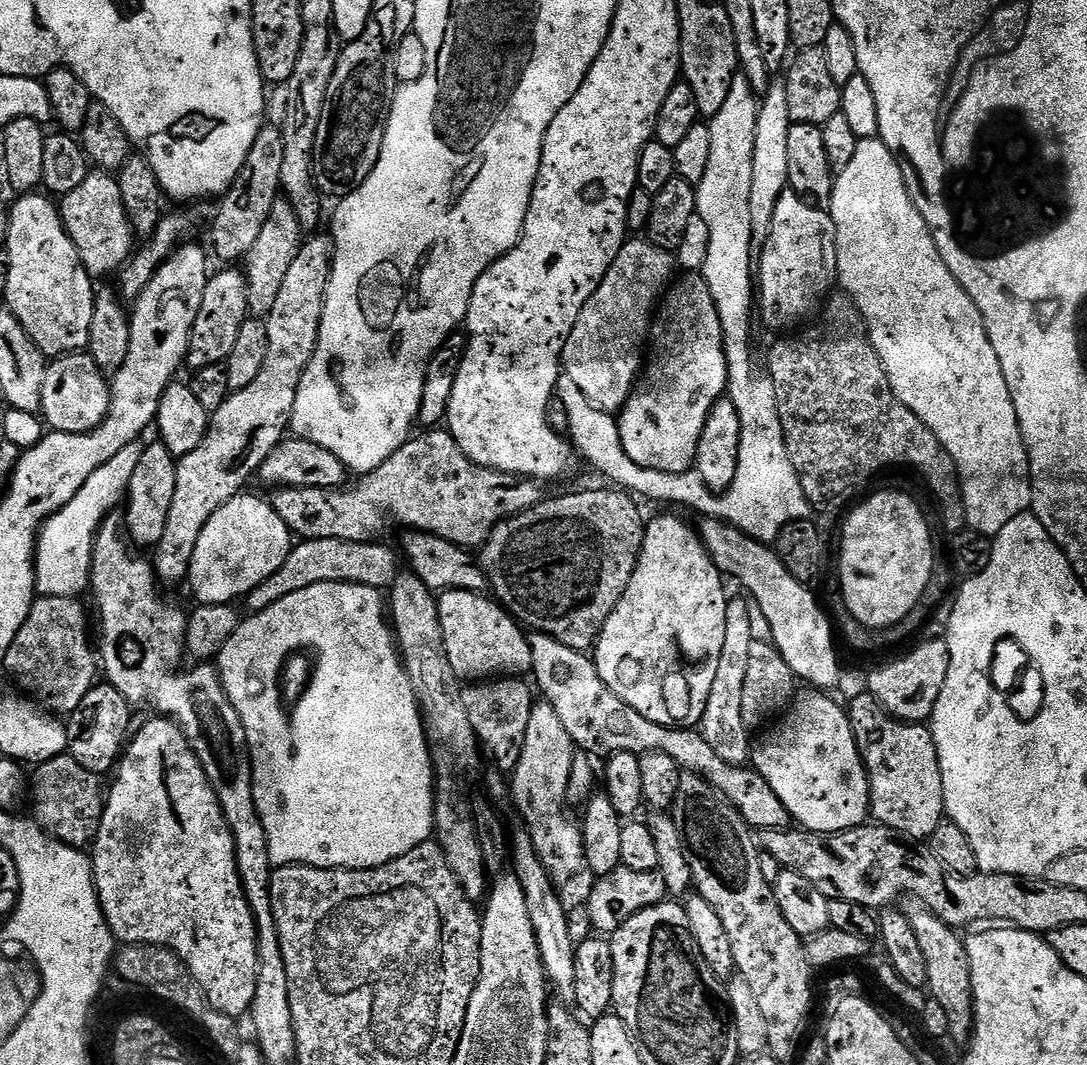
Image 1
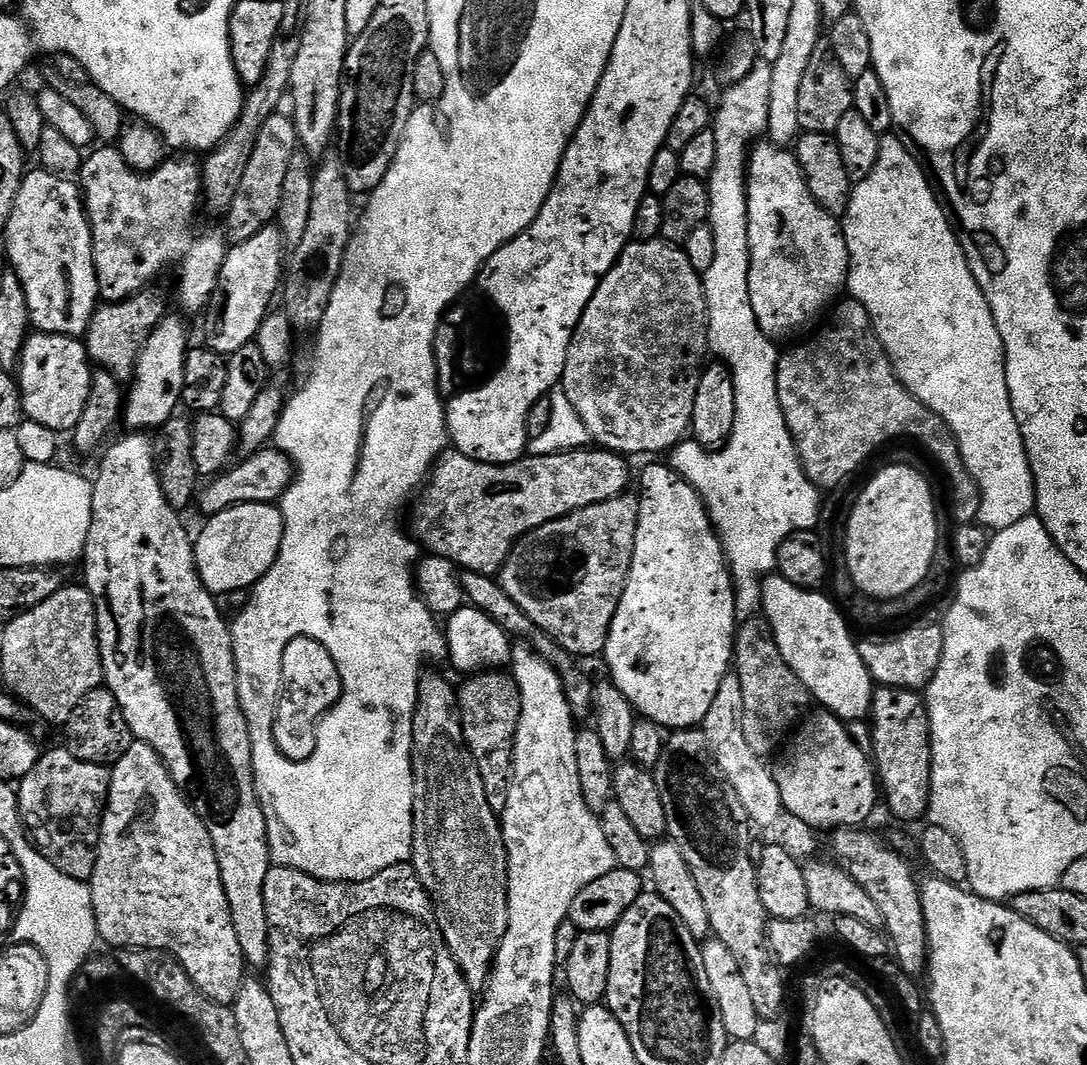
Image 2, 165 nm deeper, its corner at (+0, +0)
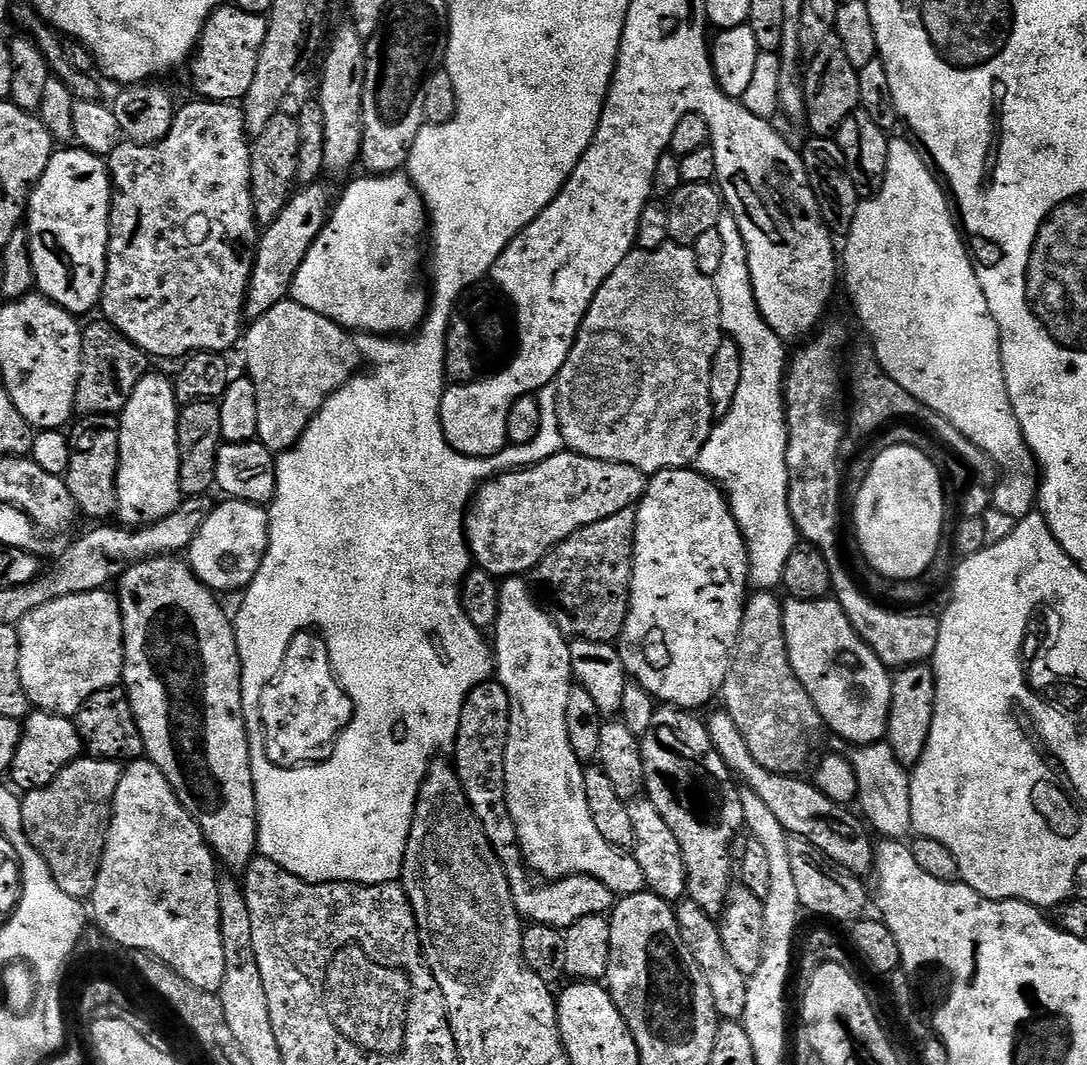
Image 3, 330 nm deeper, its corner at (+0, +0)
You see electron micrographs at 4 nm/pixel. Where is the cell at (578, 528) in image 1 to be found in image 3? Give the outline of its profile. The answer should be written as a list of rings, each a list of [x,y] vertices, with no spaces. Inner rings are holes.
[[[630,507],[602,522],[594,522],[566,538],[534,570],[543,603],[565,637],[611,644],[624,632],[632,595],[632,551],[636,545],[636,508]]]

